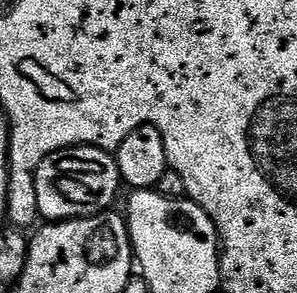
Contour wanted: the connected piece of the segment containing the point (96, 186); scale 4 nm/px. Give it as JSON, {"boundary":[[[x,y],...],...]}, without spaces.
{"boundary":[[[76,146],[48,155],[35,169],[35,203],[37,214],[47,222],[92,217],[109,210],[119,189],[120,172],[115,156],[92,146]]]}

